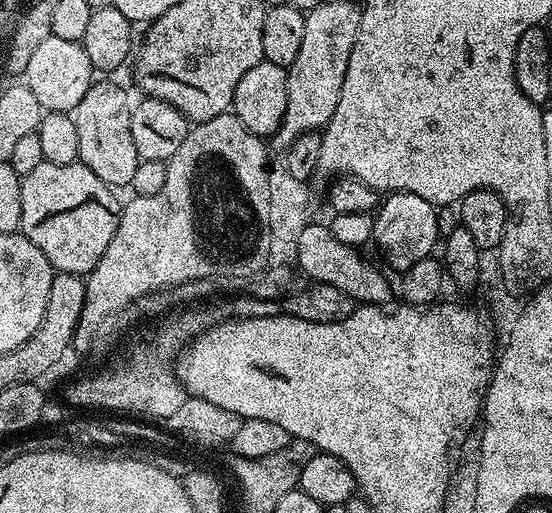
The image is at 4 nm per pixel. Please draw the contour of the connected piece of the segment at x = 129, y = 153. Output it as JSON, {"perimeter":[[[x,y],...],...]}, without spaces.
{"perimeter":[[[96,79],[89,86],[89,90],[85,90],[85,98],[81,98],[81,102],[77,102],[77,106],[73,109],[73,115],[77,126],[78,163],[93,170],[93,174],[97,174],[97,178],[101,178],[101,182],[111,185],[112,189],[119,190],[122,184],[123,187],[130,185],[140,158],[137,154],[137,146],[133,146],[133,126],[131,125],[133,100],[127,97],[127,92],[121,85],[114,84],[111,80],[114,79]]]}

